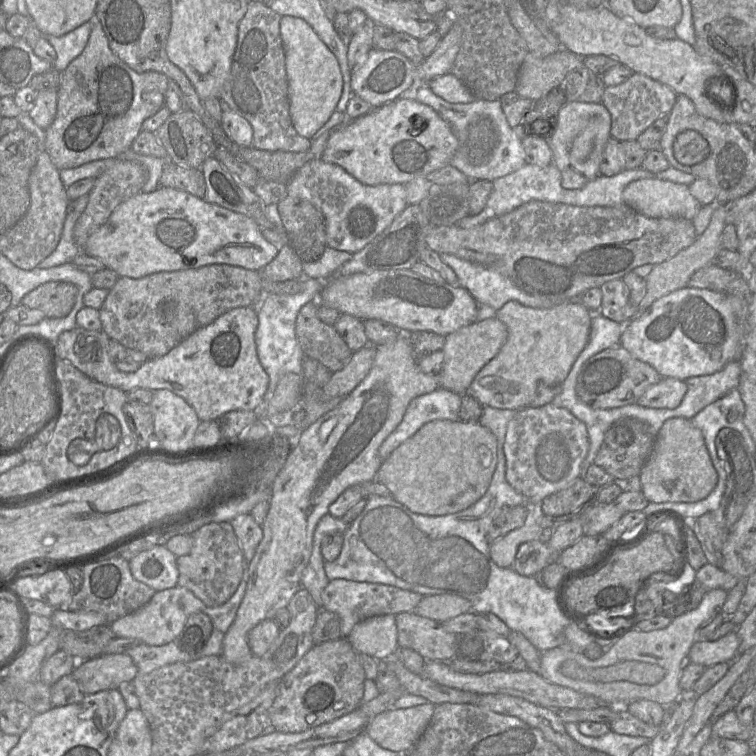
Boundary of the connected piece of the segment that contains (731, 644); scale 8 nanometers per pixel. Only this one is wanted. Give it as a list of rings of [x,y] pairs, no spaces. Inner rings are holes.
[[[737,631],[718,640],[697,640],[688,654],[688,661],[708,668],[718,663],[731,663],[738,656],[740,639]]]

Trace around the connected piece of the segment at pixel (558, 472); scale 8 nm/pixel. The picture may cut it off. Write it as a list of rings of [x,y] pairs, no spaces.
[[[552,403],[536,408],[522,408],[516,412],[514,417],[510,420],[507,427],[506,438],[504,443],[504,453],[506,457],[506,480],[516,491],[524,495],[528,499],[529,503],[541,503],[542,500],[547,496],[568,487],[570,483],[575,481],[578,477],[582,476],[582,464],[588,454],[589,446],[590,442],[586,425],[582,421],[577,419],[568,410],[556,407]]]

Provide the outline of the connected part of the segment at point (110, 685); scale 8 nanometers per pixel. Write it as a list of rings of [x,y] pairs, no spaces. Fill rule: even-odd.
[[[127,653],[101,654],[78,661],[72,676],[85,695],[117,689],[122,683],[132,682],[138,673],[137,666]]]

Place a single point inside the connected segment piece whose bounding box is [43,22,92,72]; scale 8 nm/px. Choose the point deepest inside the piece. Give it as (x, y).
(69, 46)

